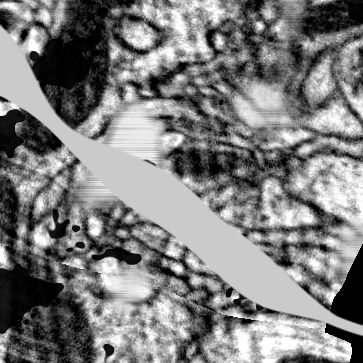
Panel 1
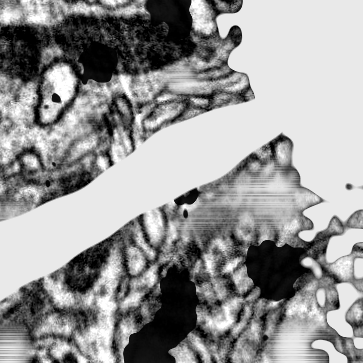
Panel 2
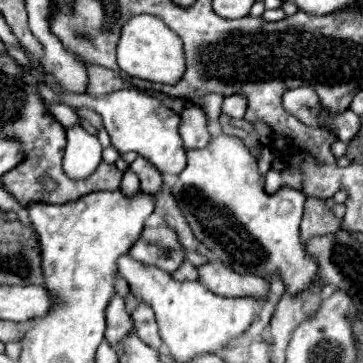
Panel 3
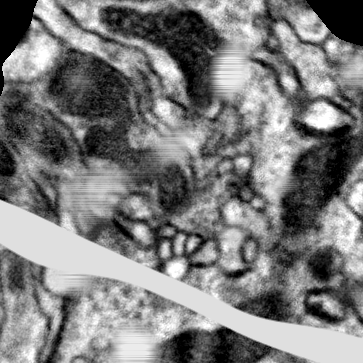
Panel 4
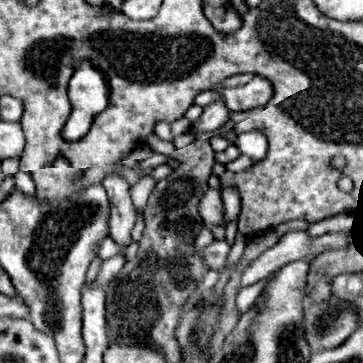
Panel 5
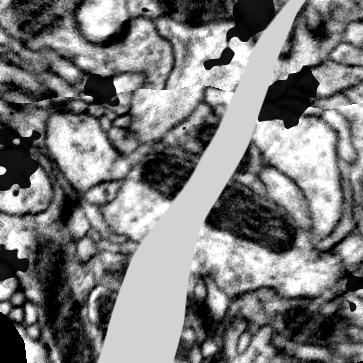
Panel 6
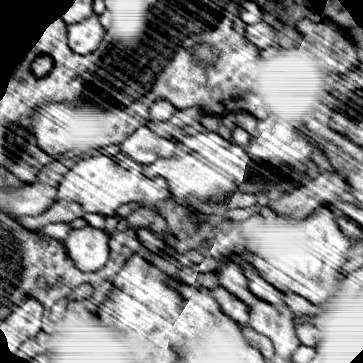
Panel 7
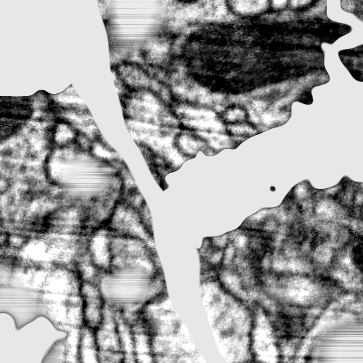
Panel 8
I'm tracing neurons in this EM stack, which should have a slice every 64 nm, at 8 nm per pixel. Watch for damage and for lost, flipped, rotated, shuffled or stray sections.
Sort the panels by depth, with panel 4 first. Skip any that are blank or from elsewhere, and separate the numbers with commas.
4, 5, 2, 1, 8, 7, 3, 6

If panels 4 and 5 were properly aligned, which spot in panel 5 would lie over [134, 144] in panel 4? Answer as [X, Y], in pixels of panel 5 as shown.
[167, 243]

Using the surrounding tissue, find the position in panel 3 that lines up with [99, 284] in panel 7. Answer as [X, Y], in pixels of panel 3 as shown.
[65, 190]

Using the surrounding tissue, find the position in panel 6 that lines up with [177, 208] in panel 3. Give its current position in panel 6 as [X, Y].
[167, 157]

